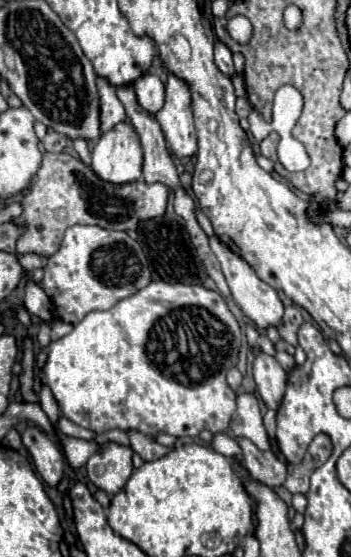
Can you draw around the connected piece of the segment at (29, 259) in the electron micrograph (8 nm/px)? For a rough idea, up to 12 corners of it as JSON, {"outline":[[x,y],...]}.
{"outline":[[34,253],[19,255],[19,262],[25,271],[44,268],[47,257]]}

